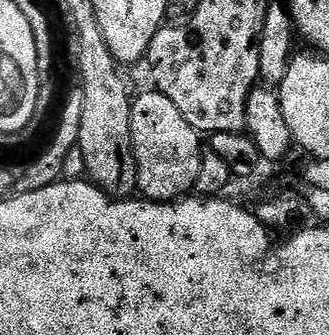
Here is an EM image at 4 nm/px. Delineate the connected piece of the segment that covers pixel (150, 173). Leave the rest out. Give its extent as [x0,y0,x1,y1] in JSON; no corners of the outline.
[130,92,204,202]

